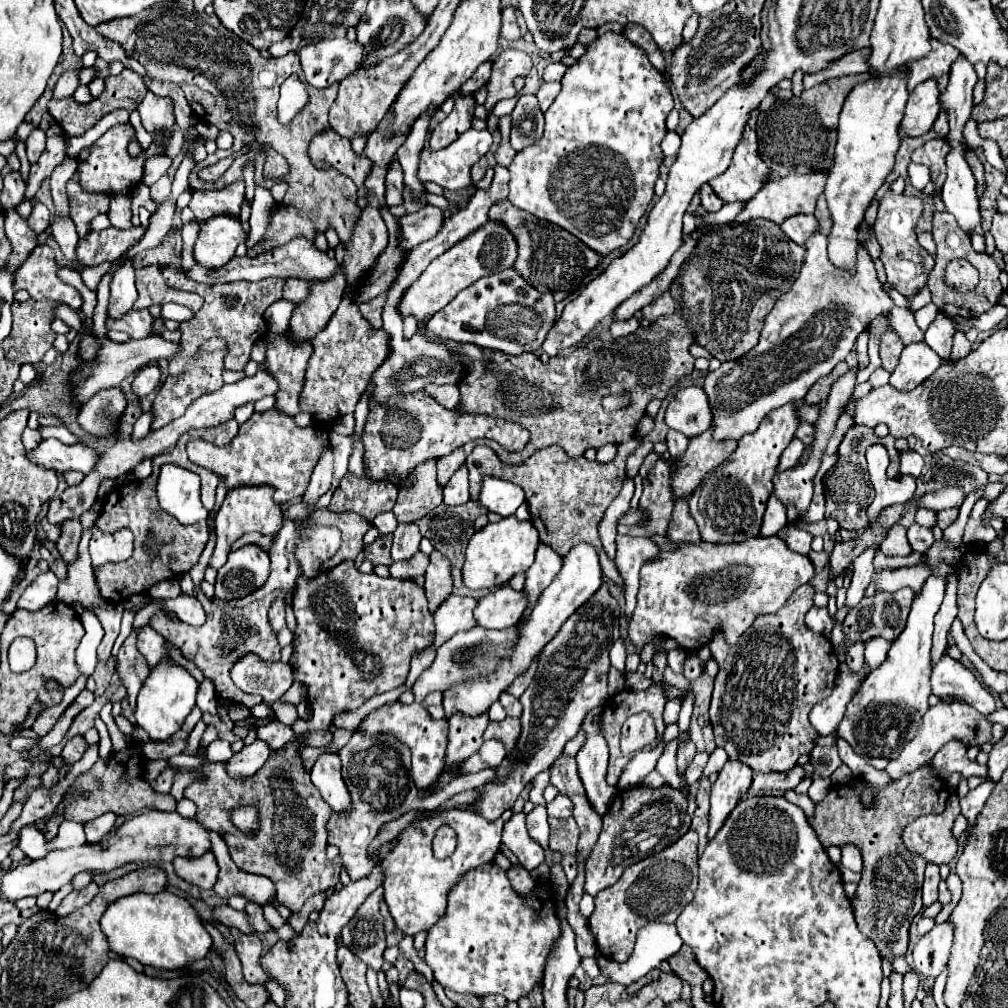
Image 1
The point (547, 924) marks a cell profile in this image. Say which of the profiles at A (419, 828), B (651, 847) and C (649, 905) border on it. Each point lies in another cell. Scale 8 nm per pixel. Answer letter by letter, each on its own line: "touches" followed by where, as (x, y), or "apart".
A: touches (450, 888)
B: apart
C: apart

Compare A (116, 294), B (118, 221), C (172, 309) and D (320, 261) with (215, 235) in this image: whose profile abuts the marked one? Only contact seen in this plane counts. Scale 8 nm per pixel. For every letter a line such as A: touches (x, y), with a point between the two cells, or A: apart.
A: apart
B: apart
C: apart
D: touches (214, 268)

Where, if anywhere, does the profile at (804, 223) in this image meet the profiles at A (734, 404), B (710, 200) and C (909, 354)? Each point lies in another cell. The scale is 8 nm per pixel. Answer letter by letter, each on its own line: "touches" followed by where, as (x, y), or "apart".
A: touches (810, 236)
B: apart
C: apart

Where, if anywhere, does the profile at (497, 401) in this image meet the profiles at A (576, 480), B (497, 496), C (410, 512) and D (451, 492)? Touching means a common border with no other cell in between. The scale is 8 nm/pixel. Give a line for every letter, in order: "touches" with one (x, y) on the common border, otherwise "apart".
A: touches (527, 457)
B: apart
C: touches (436, 475)
D: touches (453, 473)

